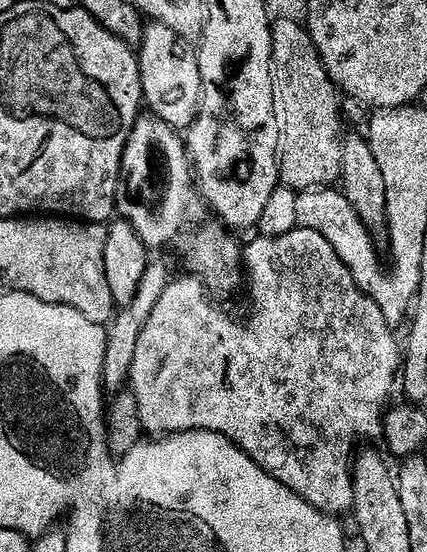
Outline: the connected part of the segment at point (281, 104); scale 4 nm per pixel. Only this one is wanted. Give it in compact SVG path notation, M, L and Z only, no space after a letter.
M276 18L273 23L273 109L279 130L279 177L292 191L323 189L341 173L345 130L339 120L340 92L327 75L319 51L302 22Z

